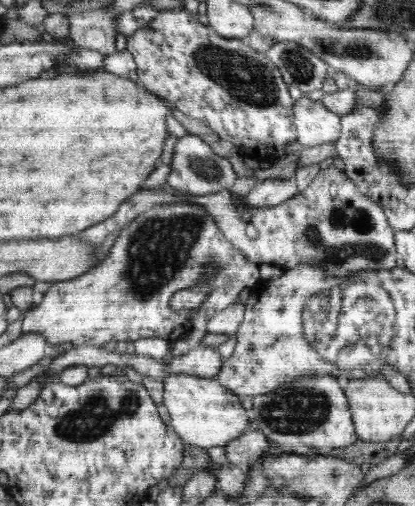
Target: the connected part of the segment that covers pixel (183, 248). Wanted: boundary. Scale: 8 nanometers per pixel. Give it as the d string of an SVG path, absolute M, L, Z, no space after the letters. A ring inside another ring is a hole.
M177 202L153 206L140 213L125 228L119 230L108 256L101 260L99 265L89 269L87 273L71 279L53 283L43 296L43 301L34 307L22 311L26 314L23 321L22 335L38 333L43 335L48 346L54 347L71 342L73 347L93 346L103 347L105 344L115 342L135 342L139 339L160 338L169 343L179 339L182 334L188 333L192 328L192 320L198 315L205 315L207 320L212 319L238 301L243 289L251 289L260 281L259 265L245 258L245 254L235 249L227 240L223 230L217 227L213 216L207 215L207 210L199 204ZM211 263L216 266L211 268ZM203 275L208 275L208 285L211 287L209 295L205 296L205 303L197 307L195 315L180 315L174 313L170 300L178 292L187 290L193 285L203 283Z

